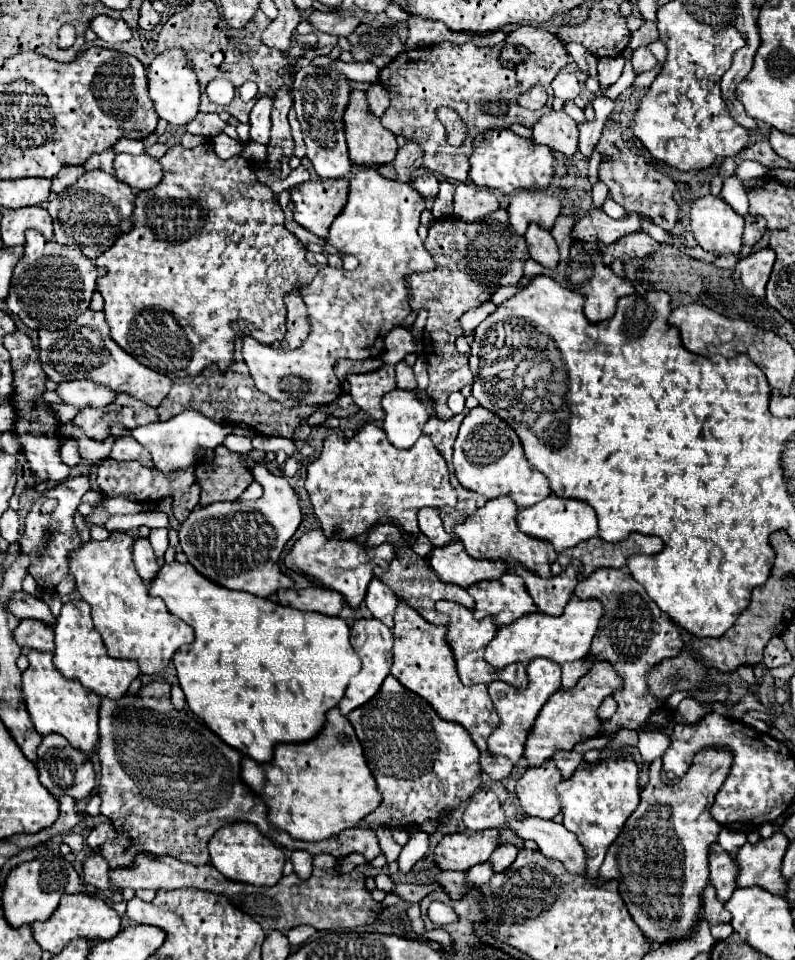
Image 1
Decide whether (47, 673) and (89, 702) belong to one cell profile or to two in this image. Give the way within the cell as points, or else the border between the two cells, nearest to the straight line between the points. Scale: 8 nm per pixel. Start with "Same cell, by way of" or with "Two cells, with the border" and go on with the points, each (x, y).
Same cell, by way of (75, 700)

